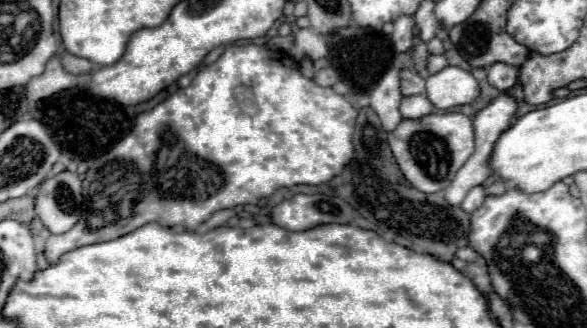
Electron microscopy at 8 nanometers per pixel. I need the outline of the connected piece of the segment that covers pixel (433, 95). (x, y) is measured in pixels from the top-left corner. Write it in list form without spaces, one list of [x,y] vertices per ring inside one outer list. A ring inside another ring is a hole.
[[[445,67],[427,79],[427,97],[437,109],[453,109],[475,101],[479,83],[461,67]]]

